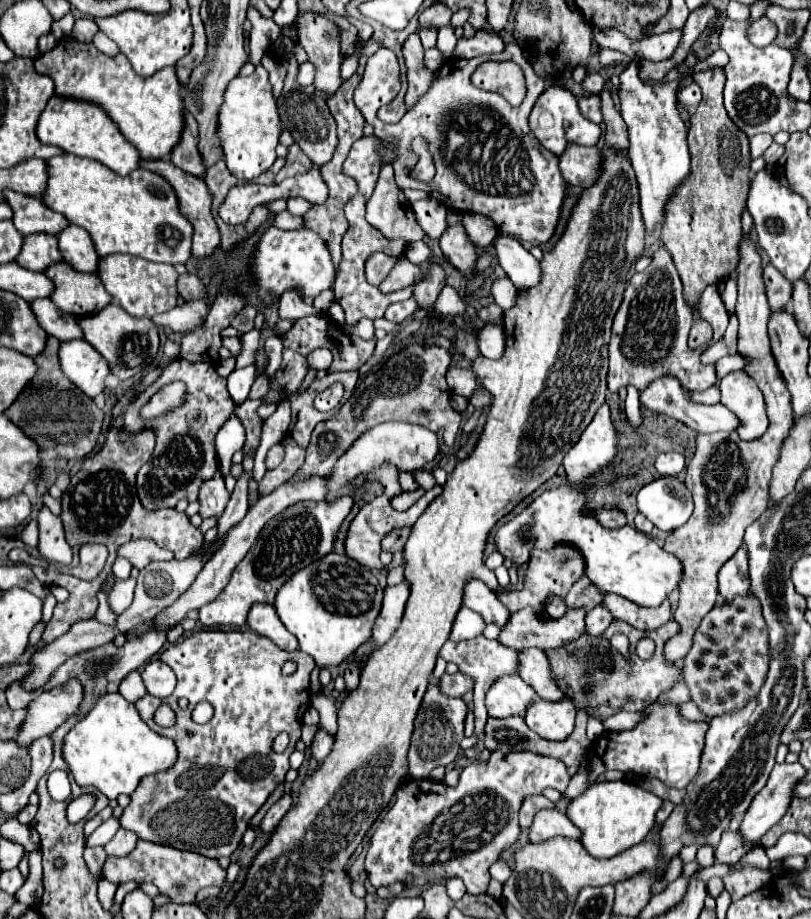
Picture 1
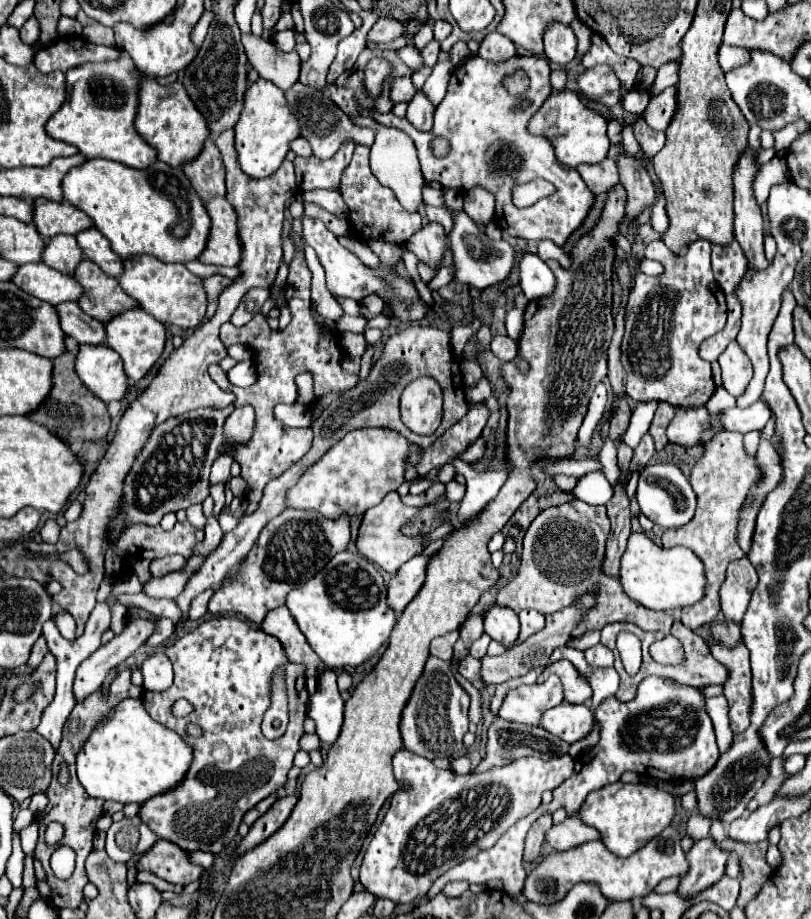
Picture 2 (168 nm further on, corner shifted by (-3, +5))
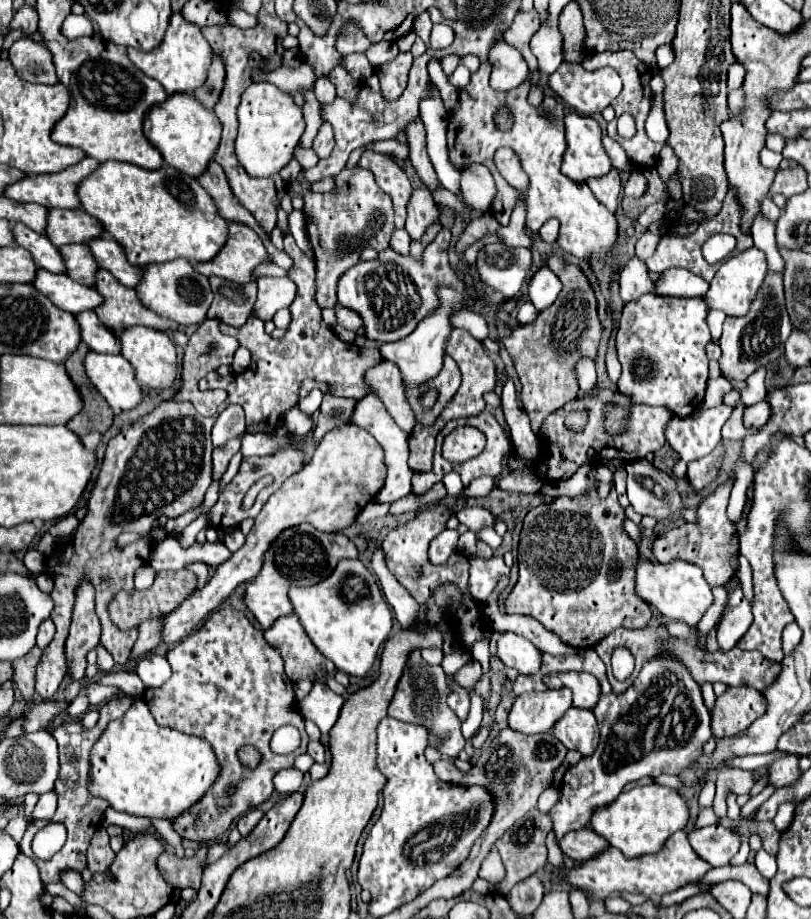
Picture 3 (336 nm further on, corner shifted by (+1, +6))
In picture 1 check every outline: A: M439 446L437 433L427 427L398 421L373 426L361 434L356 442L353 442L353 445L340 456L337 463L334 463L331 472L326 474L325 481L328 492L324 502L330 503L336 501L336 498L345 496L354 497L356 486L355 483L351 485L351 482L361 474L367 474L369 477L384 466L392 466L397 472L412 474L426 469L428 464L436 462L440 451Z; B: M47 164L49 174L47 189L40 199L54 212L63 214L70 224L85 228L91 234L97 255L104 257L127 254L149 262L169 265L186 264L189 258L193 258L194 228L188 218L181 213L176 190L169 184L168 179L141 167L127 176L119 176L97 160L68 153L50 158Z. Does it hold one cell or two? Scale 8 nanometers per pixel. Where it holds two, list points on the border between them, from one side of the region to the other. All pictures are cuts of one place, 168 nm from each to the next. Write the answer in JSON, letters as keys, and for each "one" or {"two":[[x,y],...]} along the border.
{"A":"one","B":"one"}

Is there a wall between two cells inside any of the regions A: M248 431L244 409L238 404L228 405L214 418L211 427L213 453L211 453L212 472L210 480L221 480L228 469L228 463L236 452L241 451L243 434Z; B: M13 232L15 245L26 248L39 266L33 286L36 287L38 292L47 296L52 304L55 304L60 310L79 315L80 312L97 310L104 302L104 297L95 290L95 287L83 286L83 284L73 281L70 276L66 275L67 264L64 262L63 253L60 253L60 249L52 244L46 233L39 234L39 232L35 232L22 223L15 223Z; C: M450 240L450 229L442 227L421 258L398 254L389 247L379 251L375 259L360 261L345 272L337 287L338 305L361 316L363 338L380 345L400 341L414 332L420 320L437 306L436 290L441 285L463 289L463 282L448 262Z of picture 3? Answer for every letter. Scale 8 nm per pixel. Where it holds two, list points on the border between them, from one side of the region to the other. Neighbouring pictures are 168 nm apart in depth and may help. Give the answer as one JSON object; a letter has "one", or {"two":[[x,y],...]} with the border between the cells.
{"A":{"two":[[242,437],[240,435],[234,436],[221,446],[213,447]]},"B":{"two":[[39,268],[43,267],[54,273],[65,274]]},"C":"one"}

